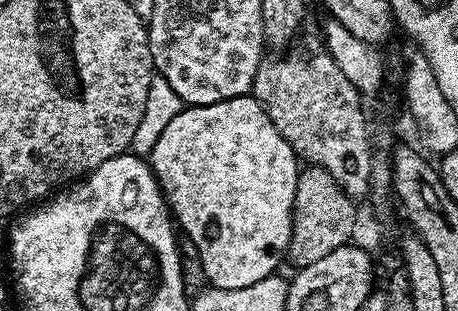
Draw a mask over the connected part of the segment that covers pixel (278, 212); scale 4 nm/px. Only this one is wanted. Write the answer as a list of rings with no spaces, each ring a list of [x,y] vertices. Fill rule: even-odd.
[[[251,94],[246,96],[235,96],[229,100],[214,102],[213,104],[207,104],[206,106],[198,106],[197,104],[185,106],[181,112],[174,114],[174,119],[168,123],[166,130],[162,130],[161,136],[158,137],[158,142],[154,142],[154,150],[150,157],[150,167],[152,173],[156,176],[156,181],[160,183],[160,190],[164,193],[164,199],[168,201],[169,209],[174,217],[175,223],[178,225],[179,231],[183,233],[183,235],[188,236],[190,238],[190,242],[194,242],[194,246],[198,246],[198,258],[202,262],[202,270],[206,270],[206,278],[208,279],[211,287],[225,288],[226,290],[242,290],[242,286],[254,286],[254,282],[262,282],[262,278],[273,275],[273,273],[279,269],[276,267],[279,266],[280,259],[282,261],[285,259],[288,251],[290,234],[292,233],[292,207],[294,206],[294,194],[296,193],[296,179],[299,178],[301,174],[301,169],[299,167],[296,168],[296,163],[298,163],[298,157],[295,150],[288,145],[286,138],[282,138],[282,134],[278,134],[278,130],[274,126],[274,122],[270,122],[267,107],[260,104],[256,100],[255,96]]]

